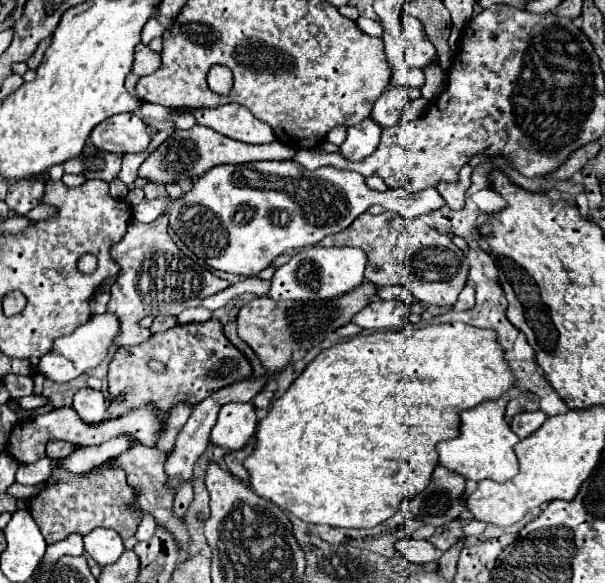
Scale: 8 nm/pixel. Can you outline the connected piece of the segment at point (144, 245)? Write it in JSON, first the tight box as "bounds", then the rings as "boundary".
{"bounds":[109,216,229,346],"boundary":[[[163,216],[149,224],[131,218],[127,234],[117,242],[117,246],[111,246],[109,254],[119,264],[119,274],[111,286],[109,300],[109,312],[121,318],[121,334],[117,336],[119,346],[137,346],[149,338],[149,330],[137,324],[143,316],[177,316],[185,308],[199,306],[203,298],[229,286],[227,280],[213,276],[207,268],[199,266],[177,248],[167,232],[167,220],[163,220]]]}

